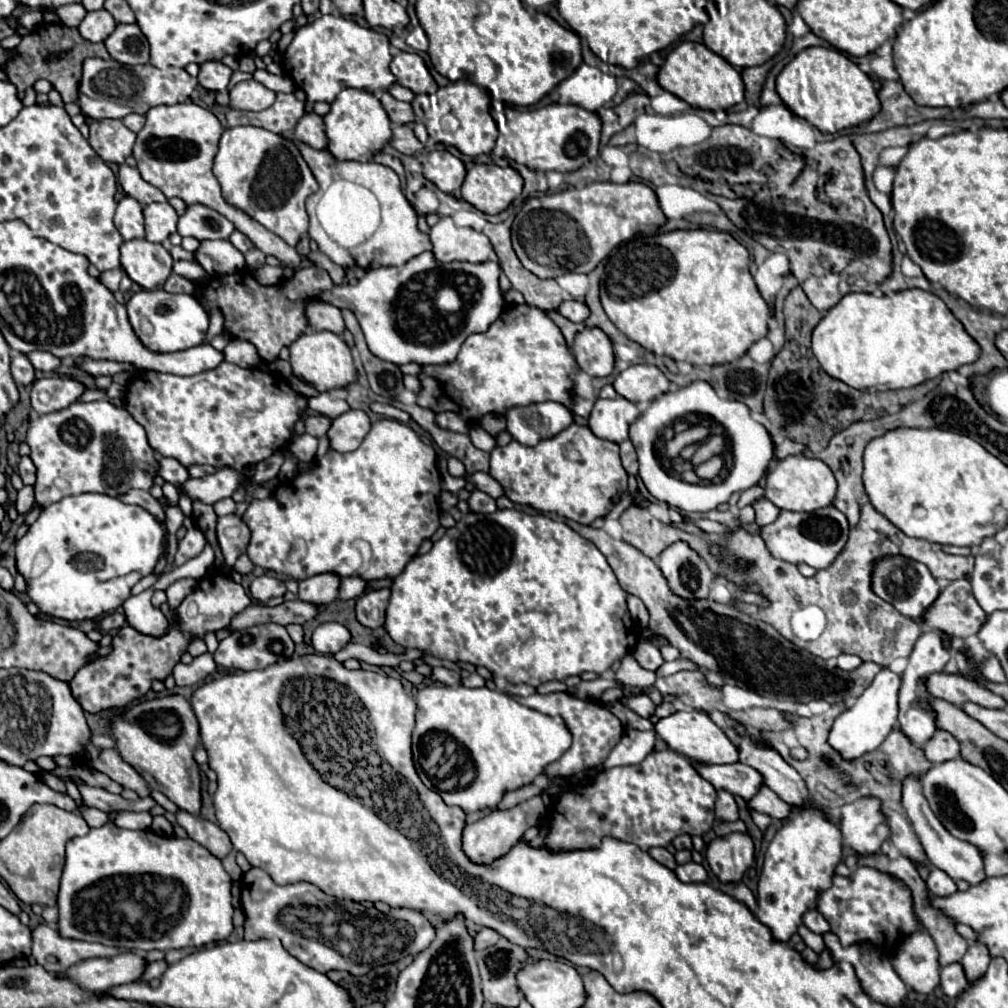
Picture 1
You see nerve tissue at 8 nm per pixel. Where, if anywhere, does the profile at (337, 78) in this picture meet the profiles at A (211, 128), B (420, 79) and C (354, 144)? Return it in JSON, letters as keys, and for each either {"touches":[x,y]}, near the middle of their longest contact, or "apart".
{"A":"apart","B":{"touches":[391,71]},"C":{"touches":[352,87]}}

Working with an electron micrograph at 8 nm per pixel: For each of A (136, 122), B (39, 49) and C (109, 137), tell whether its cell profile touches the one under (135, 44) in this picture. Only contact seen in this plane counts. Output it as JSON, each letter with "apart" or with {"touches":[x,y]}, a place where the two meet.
{"A":"apart","B":{"touches":[106,49]},"C":"apart"}

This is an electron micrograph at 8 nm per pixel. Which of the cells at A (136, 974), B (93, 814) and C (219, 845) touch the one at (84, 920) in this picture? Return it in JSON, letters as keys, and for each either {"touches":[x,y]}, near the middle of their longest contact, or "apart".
{"A":{"touches":[131,950]},"B":{"touches":[101,825]},"C":{"touches":[206,848]}}

